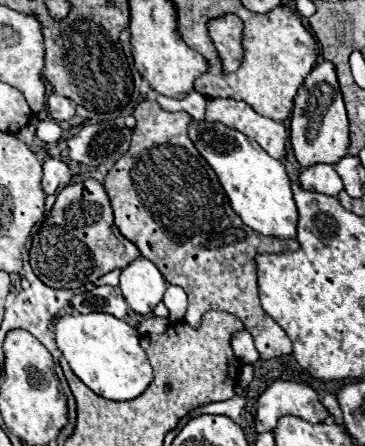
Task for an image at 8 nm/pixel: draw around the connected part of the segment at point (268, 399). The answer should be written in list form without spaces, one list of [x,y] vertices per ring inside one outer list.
[[[276,380],[256,400],[256,430],[274,430],[276,422],[288,414],[300,416],[308,422],[324,422],[330,416],[312,386],[292,380]]]

